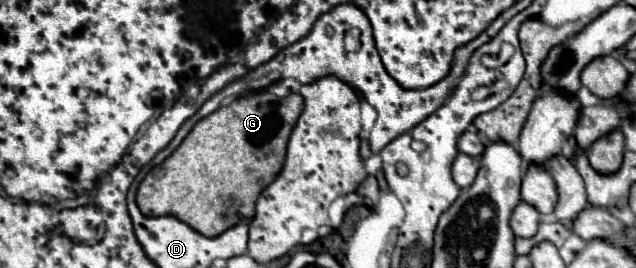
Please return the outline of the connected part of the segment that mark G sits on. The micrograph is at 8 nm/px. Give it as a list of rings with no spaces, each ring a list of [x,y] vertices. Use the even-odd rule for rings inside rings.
[[[263,90],[199,120],[181,146],[143,178],[135,198],[141,214],[175,216],[207,238],[223,234],[241,220],[253,220],[261,190],[281,172],[287,140],[301,110],[301,94],[279,98]]]

